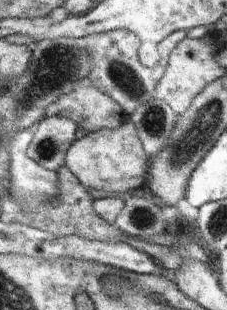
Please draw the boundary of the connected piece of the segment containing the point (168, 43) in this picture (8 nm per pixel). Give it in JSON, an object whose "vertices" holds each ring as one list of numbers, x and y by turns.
{"vertices":[[177,30,157,43,160,59,155,67,147,67,139,60,137,50,142,43,134,33,111,31,111,33,103,33,103,35,85,37,83,45,91,57,91,71,89,71,87,78,99,91,107,93,111,99,114,99,125,114,131,115,139,106,154,97,154,90,157,89,163,74,166,73,171,51,185,36,187,36,186,31]]}

